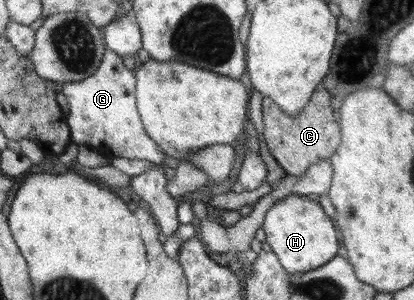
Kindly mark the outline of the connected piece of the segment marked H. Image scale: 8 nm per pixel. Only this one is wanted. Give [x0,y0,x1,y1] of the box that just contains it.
[262,194,340,274]

